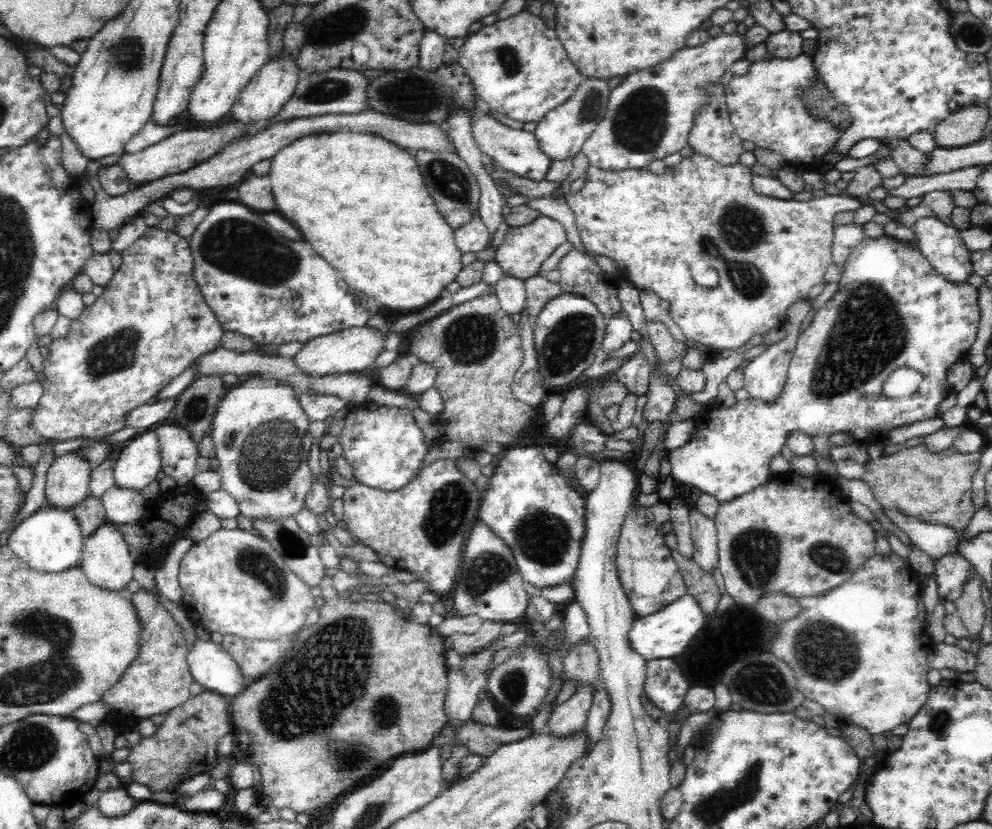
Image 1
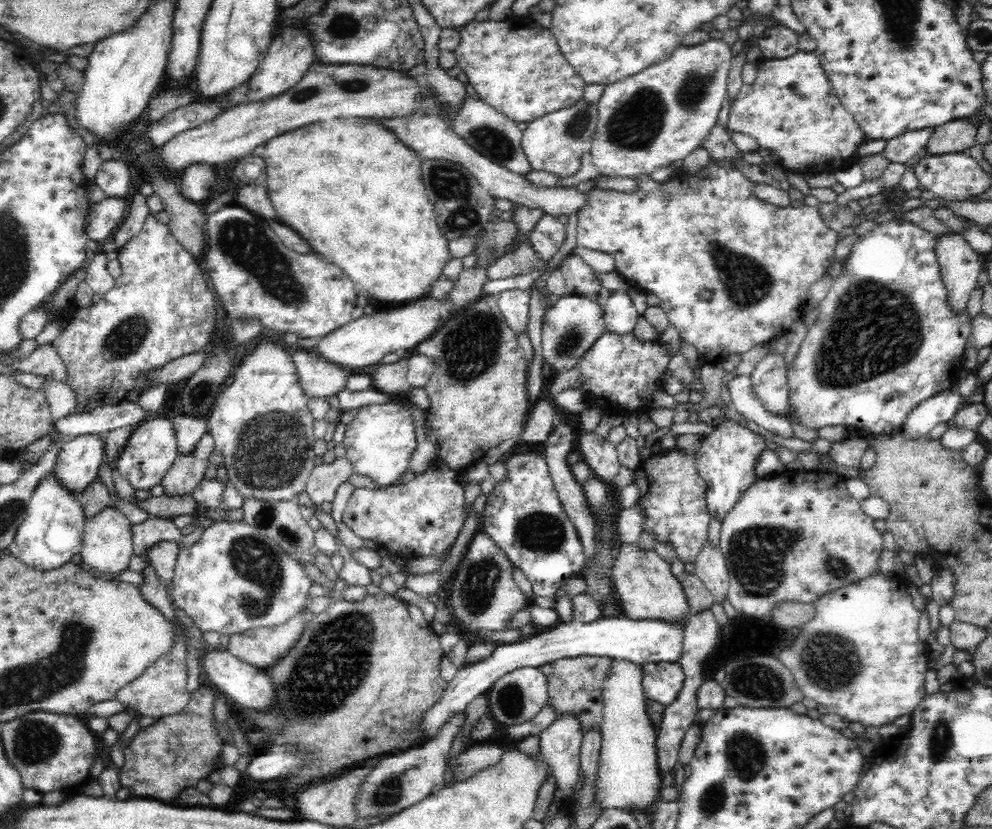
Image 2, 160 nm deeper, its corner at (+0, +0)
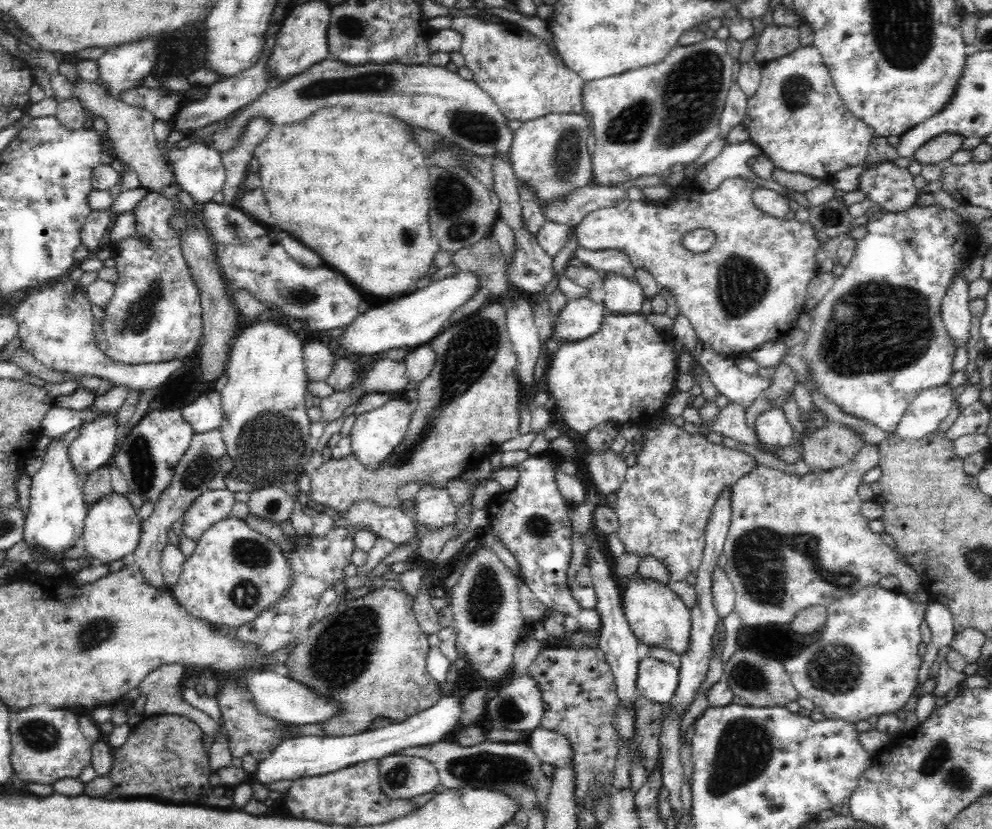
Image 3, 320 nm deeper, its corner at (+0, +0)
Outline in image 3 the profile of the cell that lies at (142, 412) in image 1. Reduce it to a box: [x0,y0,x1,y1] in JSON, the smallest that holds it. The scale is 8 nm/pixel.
[41,402,106,439]

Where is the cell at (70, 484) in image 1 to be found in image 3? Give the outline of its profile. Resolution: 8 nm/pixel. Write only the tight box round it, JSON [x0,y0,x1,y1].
[69,412,120,478]

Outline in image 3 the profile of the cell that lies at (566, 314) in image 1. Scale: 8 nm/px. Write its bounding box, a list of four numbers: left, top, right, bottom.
[551,296,608,343]

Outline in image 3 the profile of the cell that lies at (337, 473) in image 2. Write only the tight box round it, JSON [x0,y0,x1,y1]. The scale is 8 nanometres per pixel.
[310,302,521,514]

